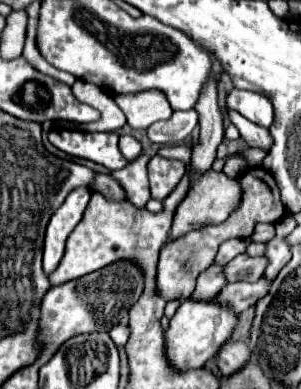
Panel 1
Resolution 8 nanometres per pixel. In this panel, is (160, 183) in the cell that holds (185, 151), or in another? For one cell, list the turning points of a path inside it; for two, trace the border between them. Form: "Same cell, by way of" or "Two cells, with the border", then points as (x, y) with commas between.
Two cells, with the border (158, 155), (164, 156), (168, 159), (180, 160), (181, 162), (183, 162), (183, 164), (185, 164), (185, 166), (188, 169)

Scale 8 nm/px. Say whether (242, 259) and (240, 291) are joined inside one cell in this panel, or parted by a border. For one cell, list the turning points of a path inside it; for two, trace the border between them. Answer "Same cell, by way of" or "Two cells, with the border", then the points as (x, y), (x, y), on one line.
Two cells, with the border (228, 283), (235, 283), (240, 281), (256, 282), (259, 278), (261, 278), (261, 276), (264, 275)

